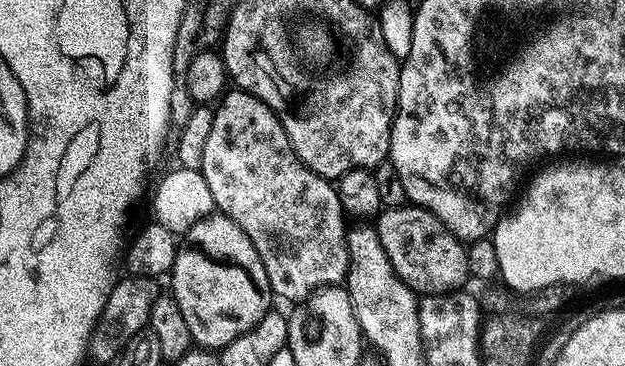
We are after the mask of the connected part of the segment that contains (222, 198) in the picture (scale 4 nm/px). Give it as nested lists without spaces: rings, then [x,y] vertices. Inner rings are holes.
[[[231,87],[219,98],[214,110],[213,127],[209,134],[209,140],[205,142],[205,159],[201,172],[204,175],[205,182],[209,185],[209,190],[212,191],[215,209],[222,213],[224,217],[233,219],[233,223],[237,223],[237,227],[241,227],[241,231],[245,231],[245,235],[251,237],[253,247],[265,267],[265,275],[271,284],[272,294],[276,298],[284,297],[285,300],[291,301],[290,303],[298,303],[308,294],[314,293],[316,289],[321,289],[325,285],[340,284],[347,276],[347,232],[349,229],[347,225],[343,226],[345,214],[340,207],[338,188],[328,178],[313,172],[299,158],[297,151],[293,151],[293,143],[289,143],[289,135],[285,135],[285,127],[281,127],[275,112],[269,107],[265,107],[265,103],[261,103],[261,99],[249,95],[244,89]]]

